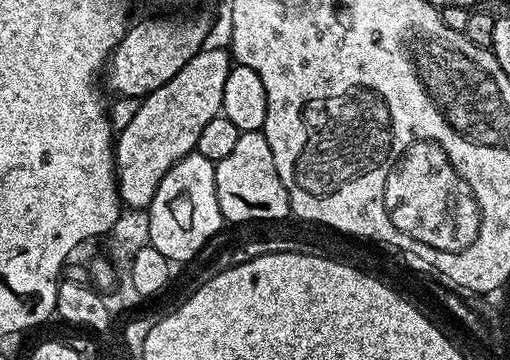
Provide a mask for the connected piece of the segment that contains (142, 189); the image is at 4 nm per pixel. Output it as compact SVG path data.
M212 47L201 48L166 86L158 86L158 90L143 97L138 114L134 114L126 130L115 137L116 189L120 191L120 202L125 209L147 209L154 190L158 190L158 182L162 182L170 166L196 151L198 134L202 134L210 118L221 115L222 93L234 61L227 47Z

